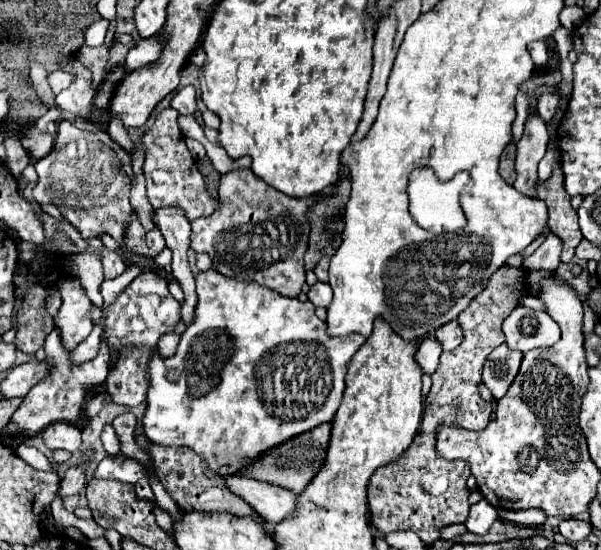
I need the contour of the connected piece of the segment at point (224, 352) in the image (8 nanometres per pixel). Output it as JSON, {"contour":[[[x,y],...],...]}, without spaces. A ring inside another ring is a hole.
{"contour":[[[207,270],[207,272],[197,274],[197,296],[199,296],[201,302],[199,302],[197,312],[195,312],[195,322],[193,322],[193,326],[187,326],[187,330],[183,332],[177,354],[173,358],[155,356],[149,364],[151,388],[147,392],[147,412],[145,412],[145,418],[143,418],[145,436],[149,438],[149,442],[159,444],[159,446],[187,446],[187,448],[195,450],[199,456],[203,456],[203,460],[209,464],[211,470],[215,470],[219,474],[231,474],[231,472],[239,470],[241,464],[255,460],[265,450],[289,440],[291,436],[307,432],[307,430],[311,430],[311,428],[315,428],[323,422],[331,422],[335,418],[335,412],[341,404],[341,396],[343,396],[343,390],[345,390],[345,382],[343,382],[345,366],[353,358],[353,354],[359,350],[359,346],[365,342],[365,336],[359,336],[359,334],[337,336],[337,338],[327,336],[327,324],[317,318],[315,306],[327,308],[331,304],[333,290],[331,290],[329,284],[317,282],[307,292],[309,302],[301,302],[297,298],[287,298],[287,296],[281,296],[281,294],[269,290],[269,288],[263,288],[261,284],[235,280],[235,278],[229,278],[229,276],[219,276],[219,272]]]}

